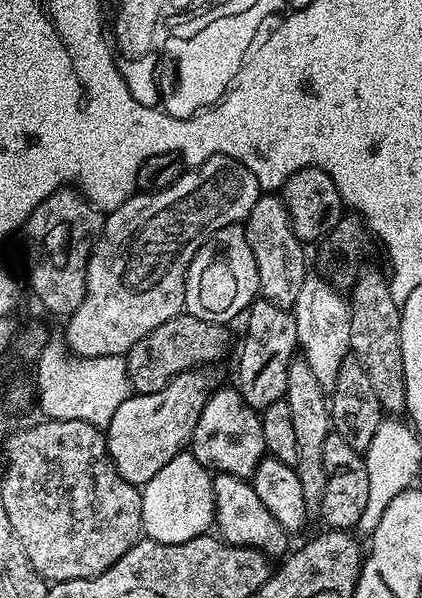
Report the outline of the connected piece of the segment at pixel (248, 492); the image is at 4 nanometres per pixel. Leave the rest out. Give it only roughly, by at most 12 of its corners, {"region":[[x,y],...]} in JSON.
{"region":[[218,473],[213,520],[232,546],[284,559],[290,535],[252,481]]}

